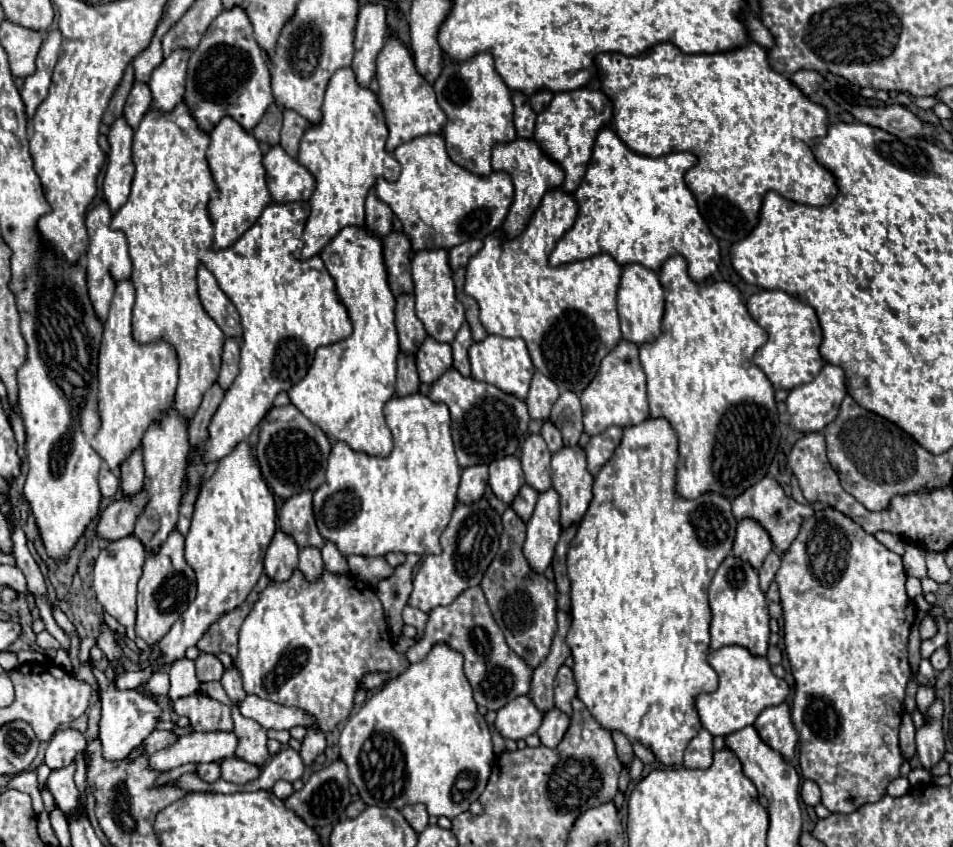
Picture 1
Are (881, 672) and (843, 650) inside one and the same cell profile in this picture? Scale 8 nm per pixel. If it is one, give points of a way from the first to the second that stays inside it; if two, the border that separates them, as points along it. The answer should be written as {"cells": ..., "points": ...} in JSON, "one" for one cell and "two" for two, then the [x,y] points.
{"cells":"one","points":[[871,637],[854,640]]}

